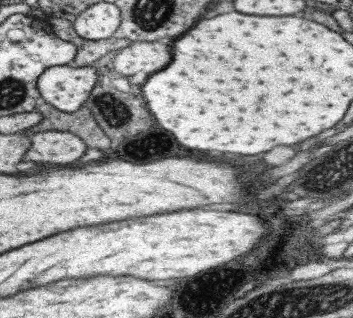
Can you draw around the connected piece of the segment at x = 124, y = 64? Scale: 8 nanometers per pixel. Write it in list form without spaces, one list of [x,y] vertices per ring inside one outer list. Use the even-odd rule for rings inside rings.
[[[132,41],[116,51],[112,59],[113,75],[131,76],[137,71],[155,73],[169,63],[169,45],[163,41]]]

